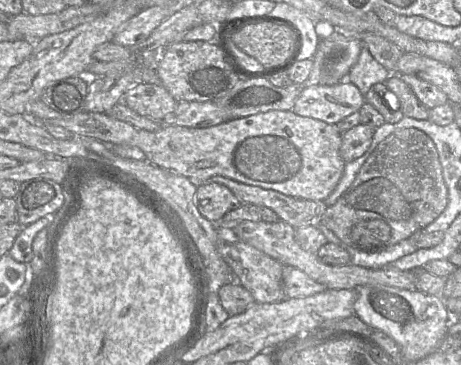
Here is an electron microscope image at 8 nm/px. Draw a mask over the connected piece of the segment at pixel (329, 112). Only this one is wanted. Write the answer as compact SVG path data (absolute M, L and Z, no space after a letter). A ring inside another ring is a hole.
M345 79L335 85L313 85L304 88L292 111L299 116L336 124L358 112L364 103L364 96L358 87Z

